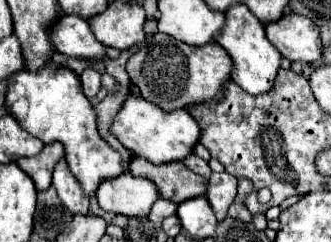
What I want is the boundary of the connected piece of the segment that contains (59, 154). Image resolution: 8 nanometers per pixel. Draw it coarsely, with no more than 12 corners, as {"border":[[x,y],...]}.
{"border":[[49,143],[35,157],[17,165],[37,191],[51,187],[51,173],[65,157],[61,143]]}

